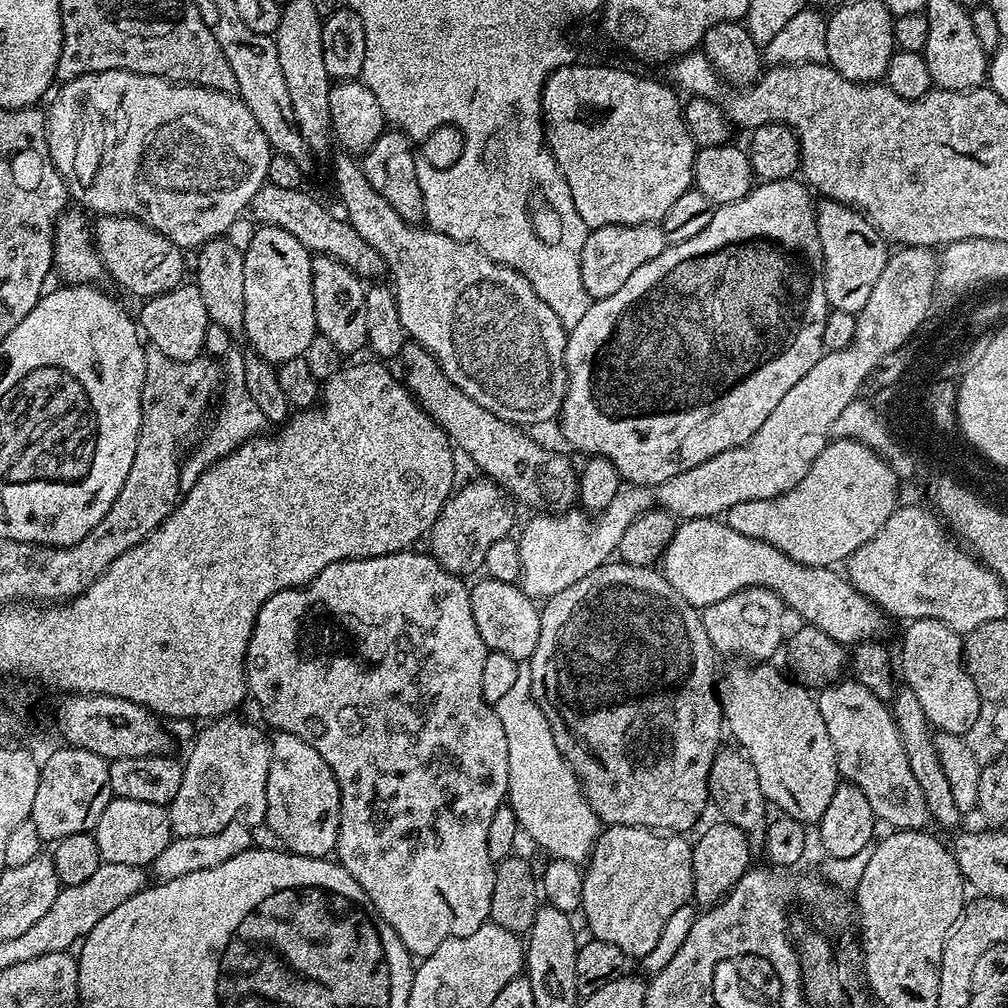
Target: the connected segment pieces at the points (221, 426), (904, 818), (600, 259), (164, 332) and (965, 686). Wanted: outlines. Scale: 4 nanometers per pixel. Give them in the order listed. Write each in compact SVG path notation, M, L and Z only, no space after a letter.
M236 350L229 352L222 364L222 393L224 392L224 397L220 400L220 413L216 416L216 425L209 430L208 437L200 444L200 449L189 460L187 457L183 461L180 469L180 483L185 489L192 488L209 465L243 444L245 440L252 439L263 429L260 427L265 427L266 421L262 410L258 410L254 398L250 398L249 392L246 391L244 356L238 352Z
M844 678L819 689L816 705L836 751L837 773L866 794L866 802L870 802L870 810L877 821L884 823L885 820L892 830L923 829L924 819L930 816L926 798L918 778L914 778L914 770L910 770L889 705L870 694L870 690L854 678Z
M659 223L611 224L593 228L582 246L582 286L592 300L610 298L610 294L615 294L638 266L646 266L646 262L658 258L665 247L664 229Z
M181 283L174 290L147 297L141 304L144 305L140 308L140 316L138 312L138 327L151 347L162 350L166 358L174 358L178 362L198 360L205 355L204 343L210 321L206 314L206 302L202 302L202 294L195 283Z
M913 620L907 625L904 641L898 652L898 668L904 671L903 683L914 690L918 702L922 702L922 710L926 714L929 725L941 732L949 732L955 736L964 736L980 720L982 701L970 674L964 669L964 646L961 633L946 627L940 620Z

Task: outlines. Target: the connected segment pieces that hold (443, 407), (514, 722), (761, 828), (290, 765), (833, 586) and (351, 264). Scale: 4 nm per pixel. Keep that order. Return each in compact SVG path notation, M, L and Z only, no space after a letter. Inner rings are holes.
M415 342L405 343L398 357L404 367L402 383L416 399L417 404L436 421L447 434L449 441L460 448L481 468L487 479L497 483L510 494L517 505L536 503L537 509L548 514L567 512L577 503L578 468L560 452L543 448L536 440L527 436L519 424L498 418L486 406L478 406L440 369L438 361ZM516 500L517 501L516 501ZM573 503L573 504L572 504Z
M520 663L514 687L494 707L502 724L508 724L506 742L510 770L506 800L512 805L523 835L537 840L549 852L549 857L587 861L602 831L602 822L588 805L572 767L562 758L546 714L536 705L532 696L531 663Z
M721 747L716 752L714 762L711 763L710 774L708 775L709 801L718 808L725 823L737 825L748 836L749 848L754 852L763 849L767 841L766 810L768 803L762 794L761 783L758 780L758 772L751 760L745 753L735 747Z
M273 731L270 736L270 770L266 778L266 824L281 840L283 847L297 856L315 856L328 858L335 853L336 839L340 829L340 791L338 782L330 770L330 766L310 746L310 742L302 742L298 734Z
M723 519L685 520L675 529L672 540L662 552L662 575L668 579L670 586L686 602L690 602L697 610L710 607L714 602L726 598L730 594L740 592L743 588L765 588L775 594L784 603L785 609L797 612L805 625L830 634L839 644L859 646L865 642L875 641L888 628L889 617L883 608L879 608L867 596L863 596L857 588L853 588L843 575L836 573L832 566L819 568L809 564L799 564L786 553L780 552L761 540L746 538L746 534L738 534Z
M269 182L264 183L254 194L250 205L250 216L257 225L277 224L282 230L294 234L302 246L306 246L309 252L322 256L329 256L338 262L345 264L355 276L359 276L365 282L376 282L385 275L386 267L382 254L370 246L354 230L347 219L335 216L327 212L310 193L304 192L303 187L296 189L279 189Z

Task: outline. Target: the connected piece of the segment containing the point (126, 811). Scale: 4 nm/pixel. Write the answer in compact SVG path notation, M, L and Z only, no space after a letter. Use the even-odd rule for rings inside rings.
M109 800L94 829L101 861L122 862L128 866L151 865L174 838L169 813L161 805L133 800Z

